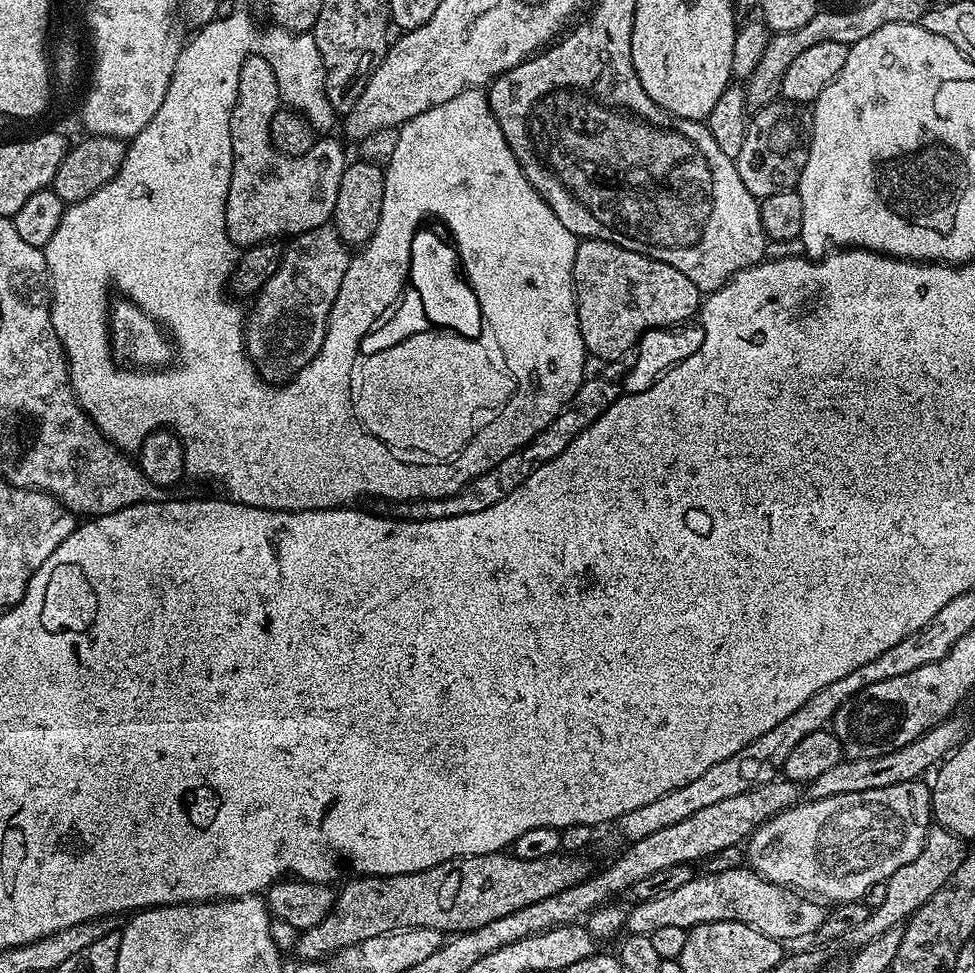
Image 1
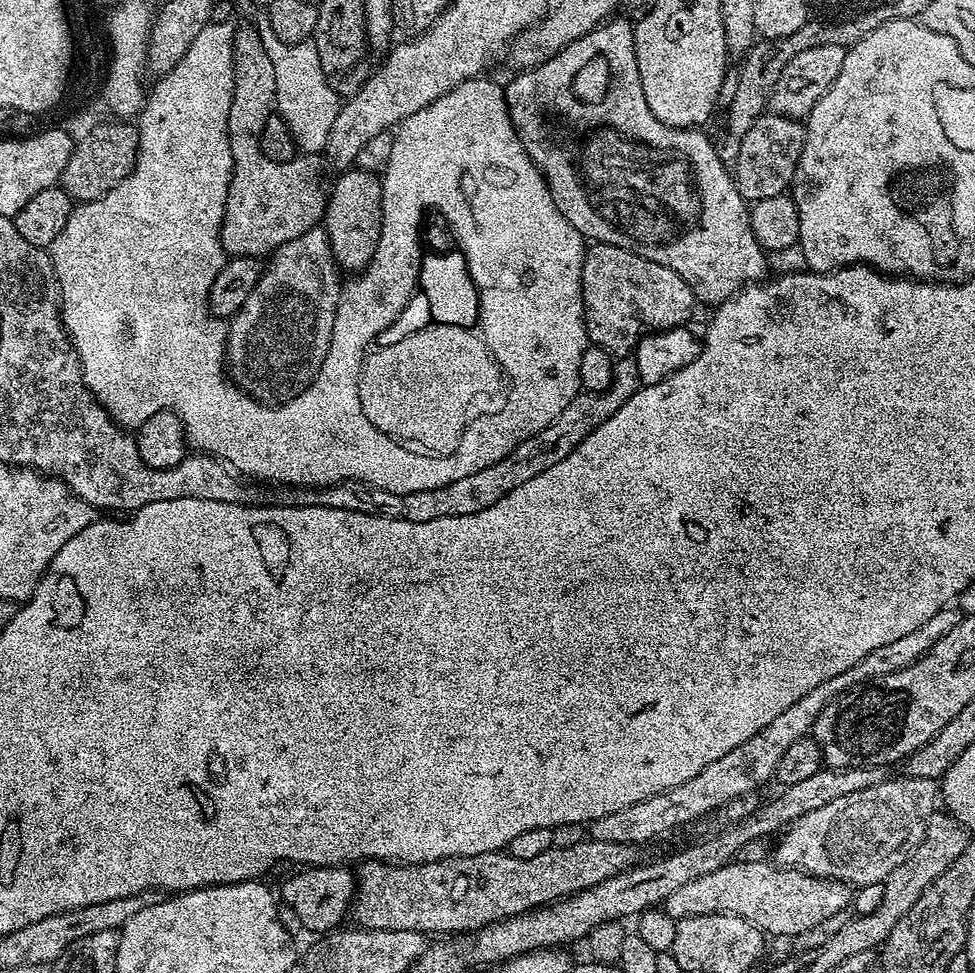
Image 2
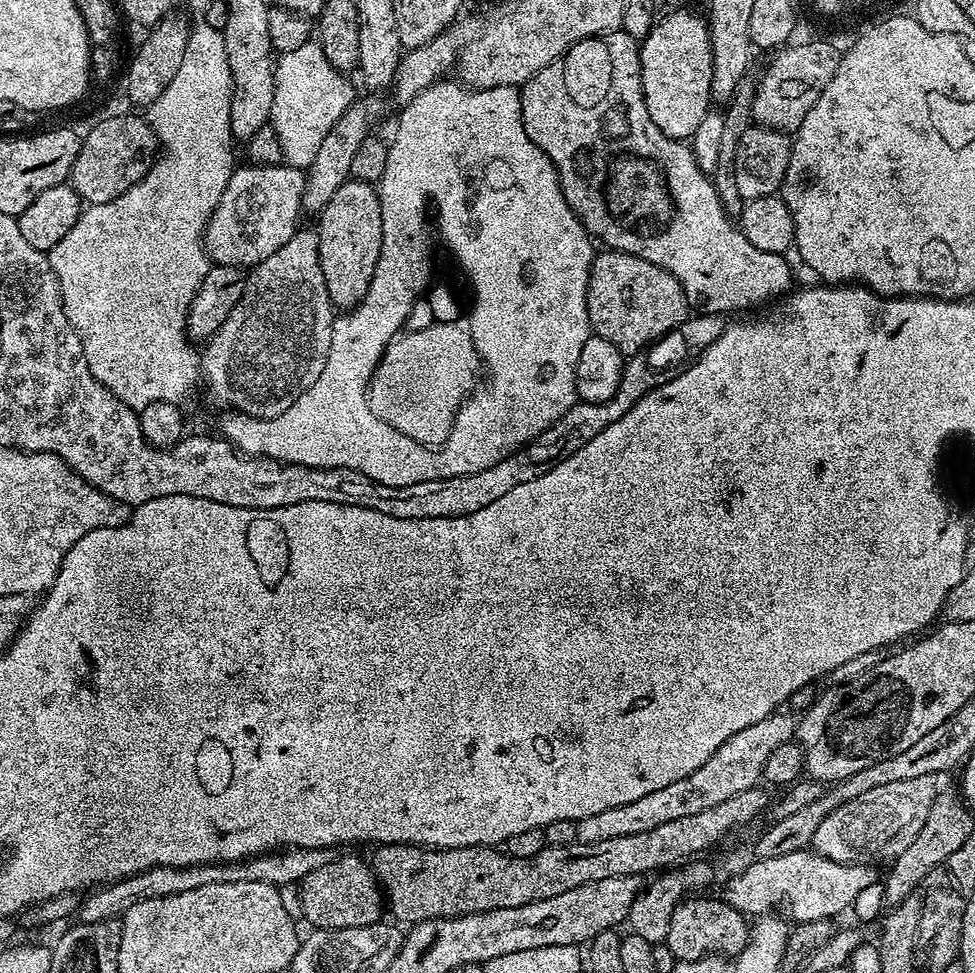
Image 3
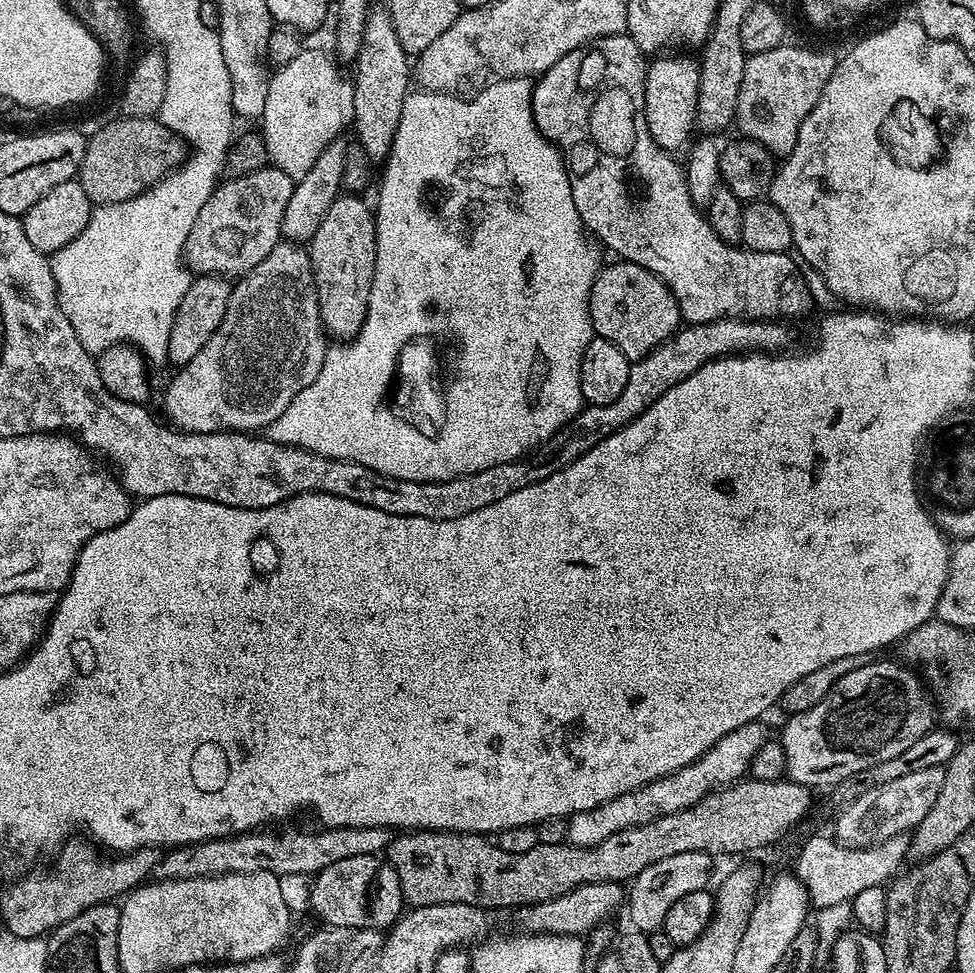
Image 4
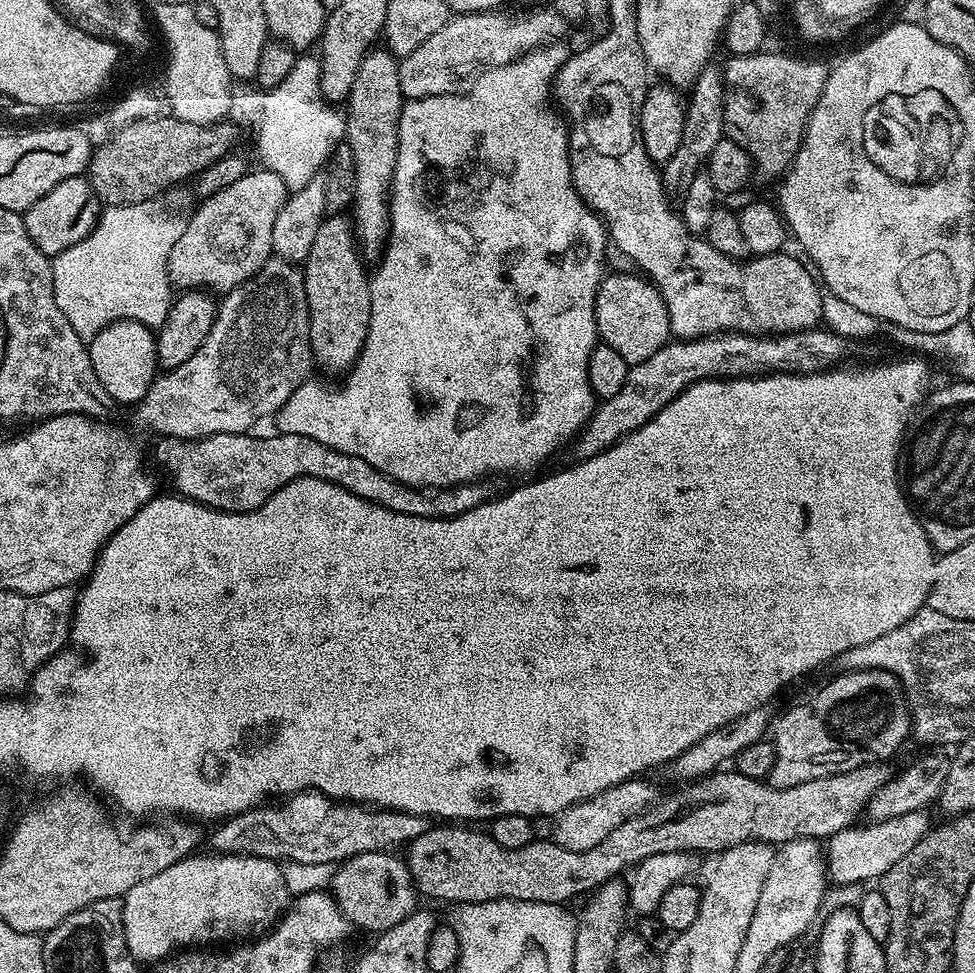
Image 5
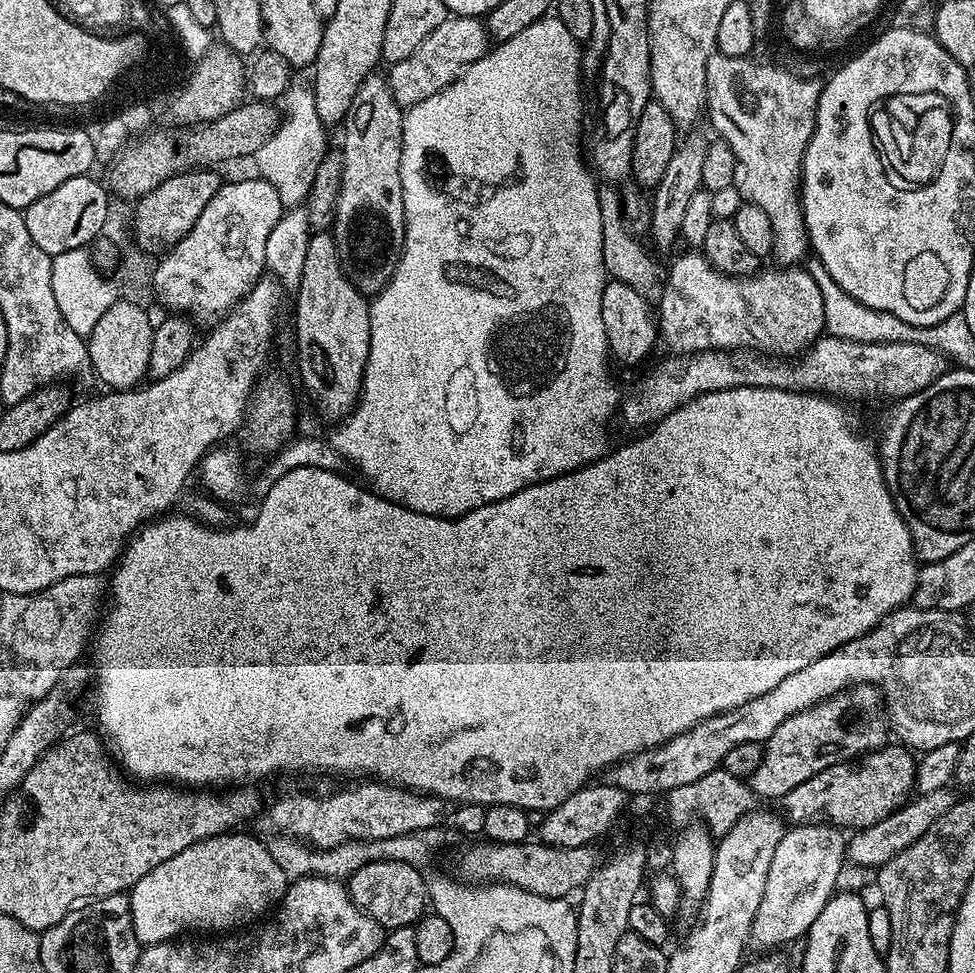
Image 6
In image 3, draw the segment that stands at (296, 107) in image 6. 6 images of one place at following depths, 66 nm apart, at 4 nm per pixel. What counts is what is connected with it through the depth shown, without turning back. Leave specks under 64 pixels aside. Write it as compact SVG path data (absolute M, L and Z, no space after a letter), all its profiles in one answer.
M308 41L298 51L290 54L291 60L298 63L298 72L288 72L277 67L274 78L274 106L271 126L278 134L282 146L284 163L306 170L314 162L326 133L346 114L346 110L357 99L358 92L352 89L347 75L339 72L325 56L325 52L315 41Z

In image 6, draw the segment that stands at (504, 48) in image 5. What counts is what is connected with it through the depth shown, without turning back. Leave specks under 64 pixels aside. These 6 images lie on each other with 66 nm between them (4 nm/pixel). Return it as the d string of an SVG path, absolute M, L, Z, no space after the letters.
M449 15L442 26L438 26L438 30L430 34L430 38L425 38L412 51L410 58L387 69L388 89L394 94L401 109L407 110L418 102L426 102L430 94L438 94L438 90L453 84L471 64L478 62L478 58L487 55L489 51L488 29L477 17Z

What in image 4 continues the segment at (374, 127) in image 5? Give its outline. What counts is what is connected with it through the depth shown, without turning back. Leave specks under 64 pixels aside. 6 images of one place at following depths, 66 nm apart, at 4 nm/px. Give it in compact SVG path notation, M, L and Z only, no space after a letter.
M373 6L368 9L366 26L362 34L362 46L358 50L354 61L356 76L354 75L354 129L356 128L355 143L364 147L369 160L373 162L387 161L388 151L392 148L394 134L398 130L398 122L402 118L402 102L410 91L410 53L398 42L398 34L394 34L394 18L388 13L387 7Z

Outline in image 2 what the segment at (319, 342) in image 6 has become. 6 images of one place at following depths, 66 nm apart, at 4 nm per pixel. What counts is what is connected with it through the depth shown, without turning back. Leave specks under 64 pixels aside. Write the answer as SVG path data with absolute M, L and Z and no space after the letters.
M355 166L341 171L337 176L340 177L336 185L333 188L331 185L326 196L322 227L328 236L337 269L345 273L348 271L348 274L359 274L368 267L370 258L374 258L374 250L378 250L384 185L377 173Z

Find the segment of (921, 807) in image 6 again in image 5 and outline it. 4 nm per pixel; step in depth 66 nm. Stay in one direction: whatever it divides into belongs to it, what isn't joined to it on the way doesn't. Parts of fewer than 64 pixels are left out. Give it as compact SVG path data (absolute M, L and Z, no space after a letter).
M927 811L902 814L898 818L890 818L879 822L869 823L868 827L853 826L838 834L827 837L826 840L826 871L831 883L835 884L864 884L867 880L879 881L881 876L918 846L918 842L930 831Z

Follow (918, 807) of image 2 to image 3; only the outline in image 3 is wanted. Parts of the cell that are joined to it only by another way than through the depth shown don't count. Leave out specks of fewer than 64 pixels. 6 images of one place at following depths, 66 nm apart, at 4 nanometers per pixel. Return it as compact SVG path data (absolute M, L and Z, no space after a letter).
M921 774L906 782L890 782L887 786L866 790L866 794L858 794L858 798L838 806L838 810L822 818L812 835L811 847L820 855L843 864L872 866L877 863L875 860L895 860L914 838L918 838L918 830L922 830L922 822L926 822L934 798L942 791L940 782L940 776Z

